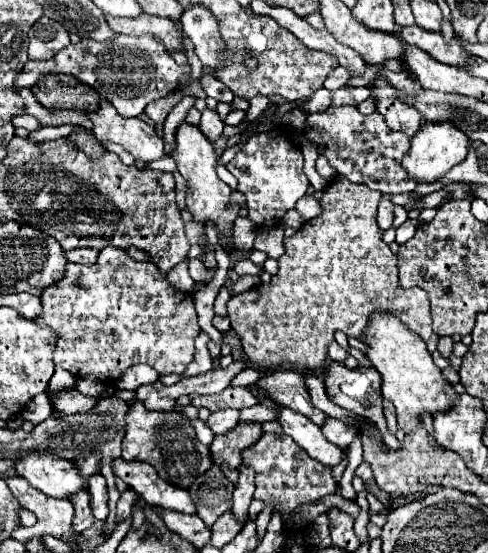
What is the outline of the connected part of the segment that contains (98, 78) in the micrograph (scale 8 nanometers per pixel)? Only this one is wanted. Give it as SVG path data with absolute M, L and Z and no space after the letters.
M118 34L114 40L96 42L82 38L78 44L70 44L50 60L28 60L28 70L16 76L16 88L32 88L46 74L70 74L82 84L94 88L100 98L110 100L124 118L134 118L144 108L174 92L178 84L190 74L190 64L176 64L166 46L154 36L126 36Z

